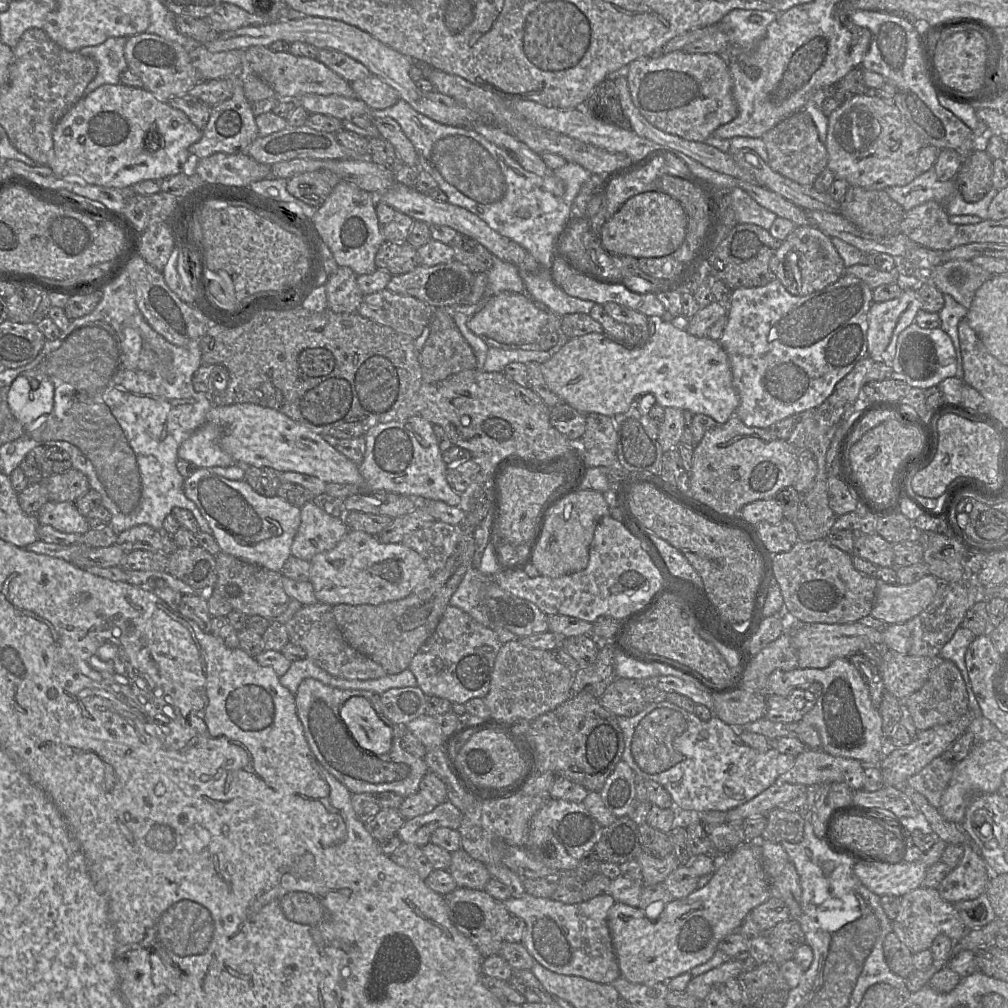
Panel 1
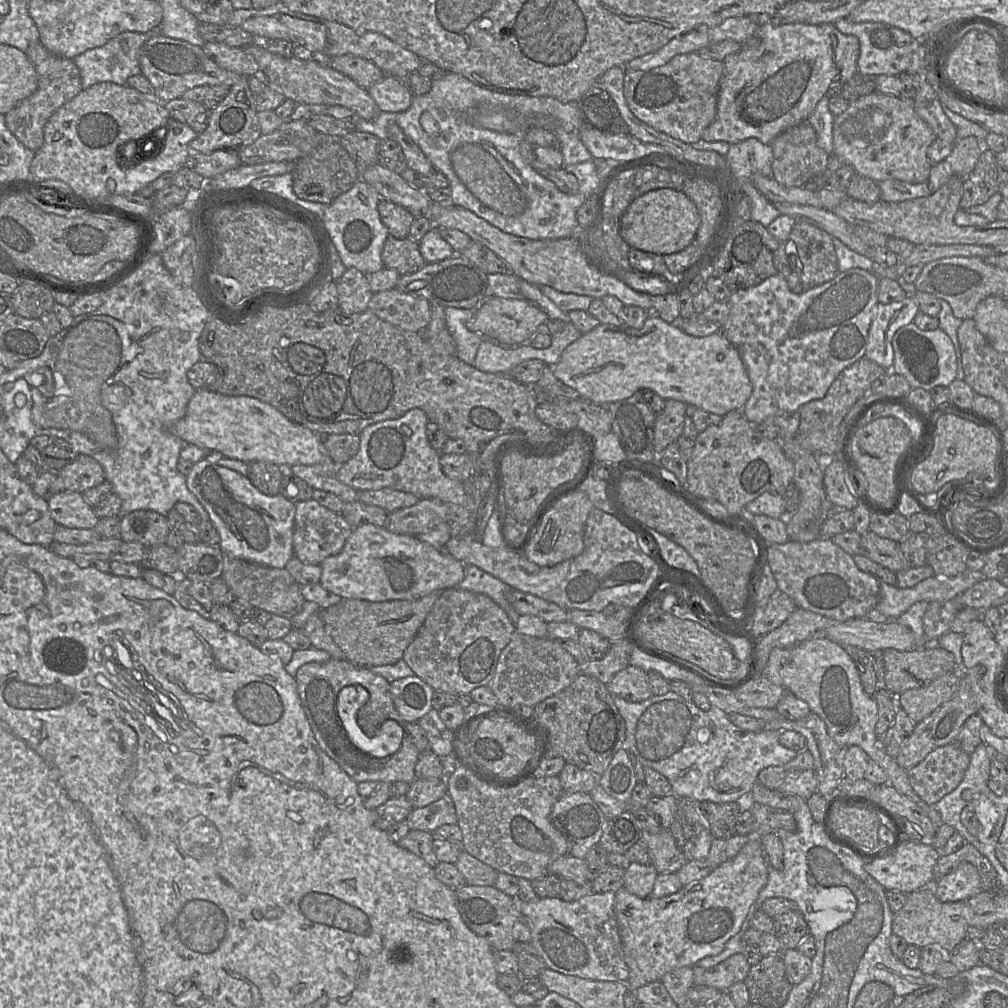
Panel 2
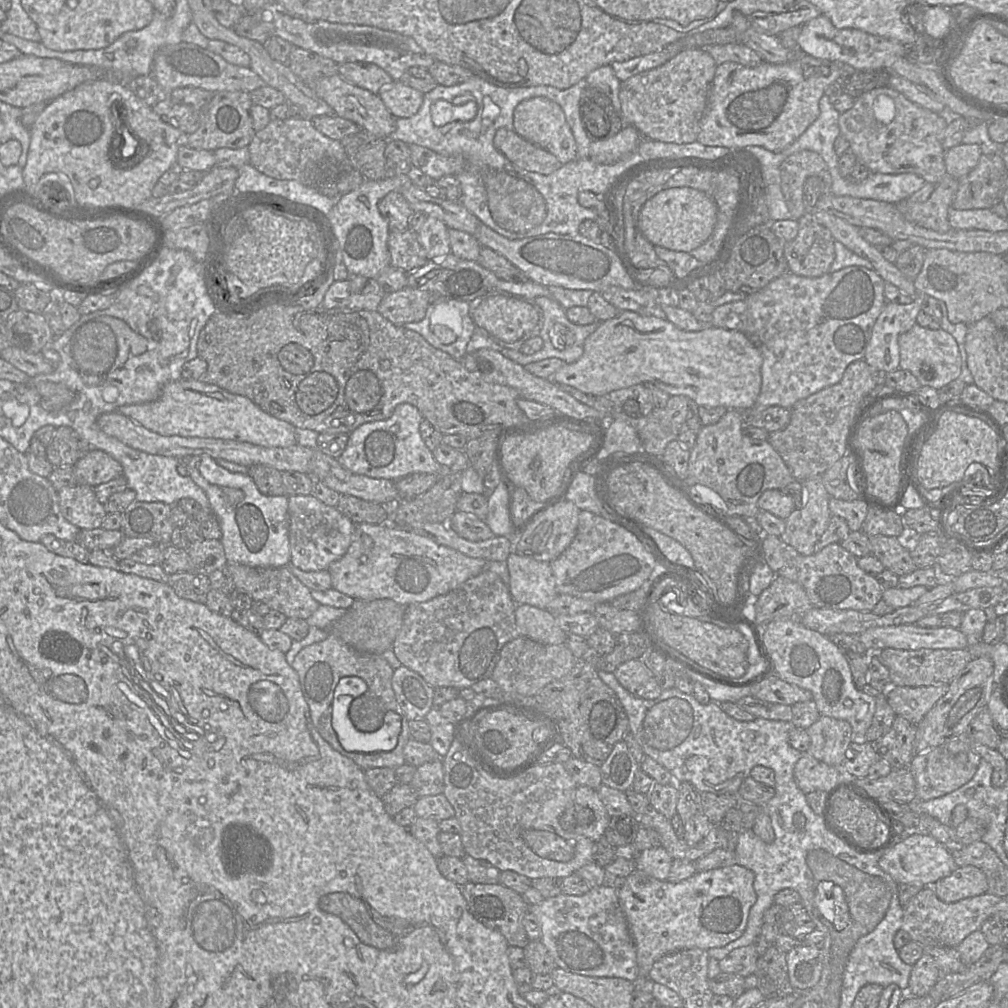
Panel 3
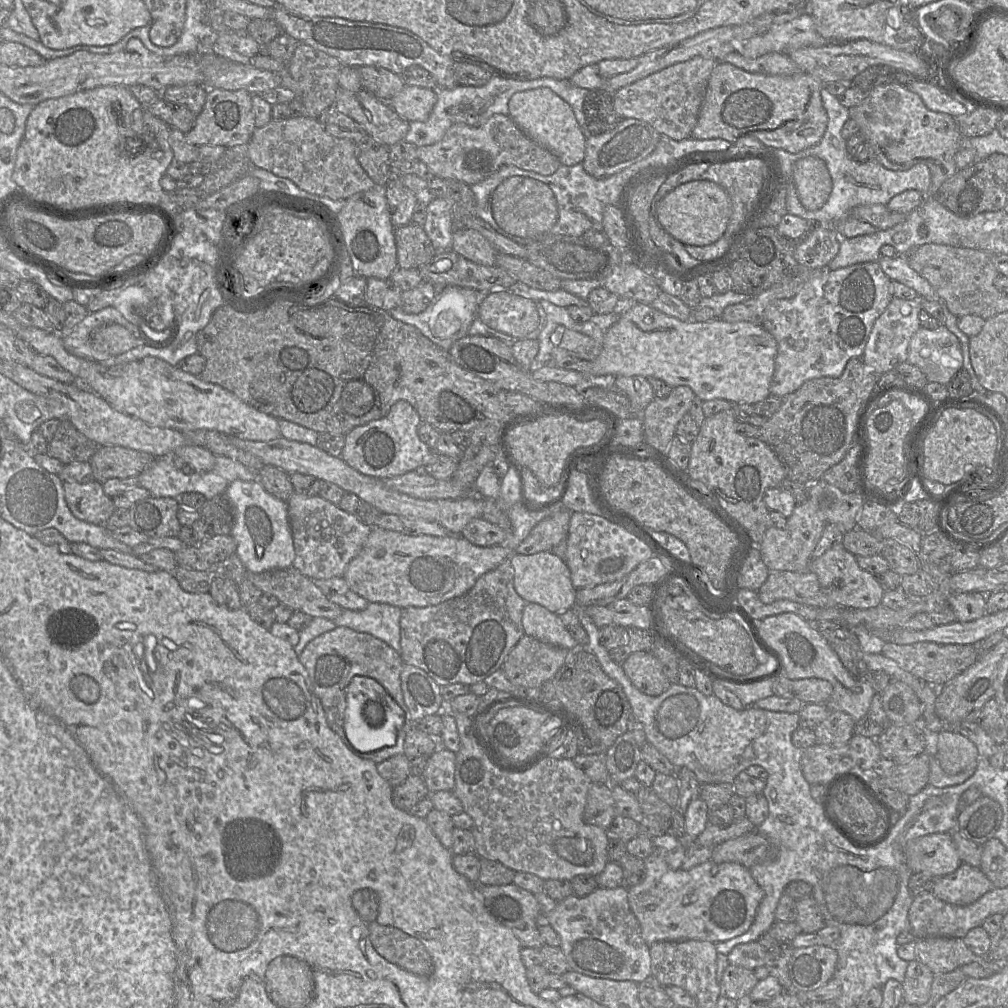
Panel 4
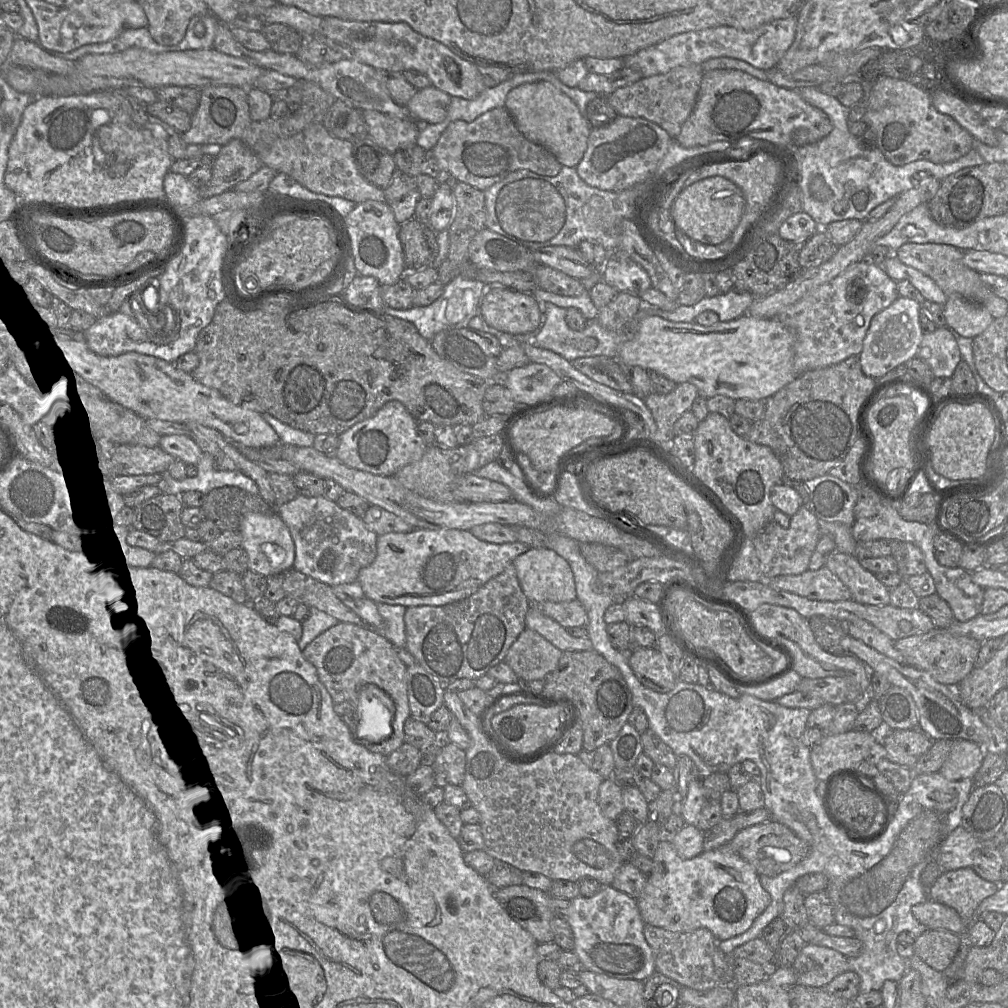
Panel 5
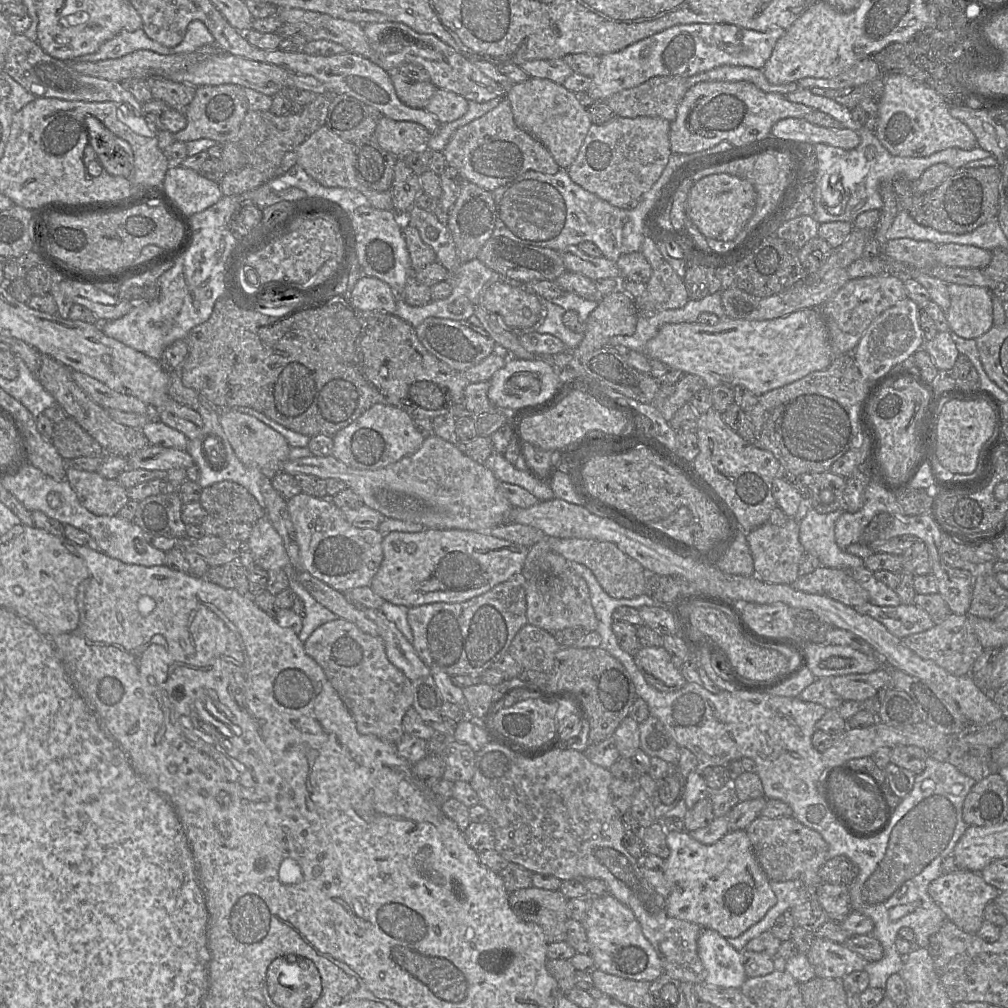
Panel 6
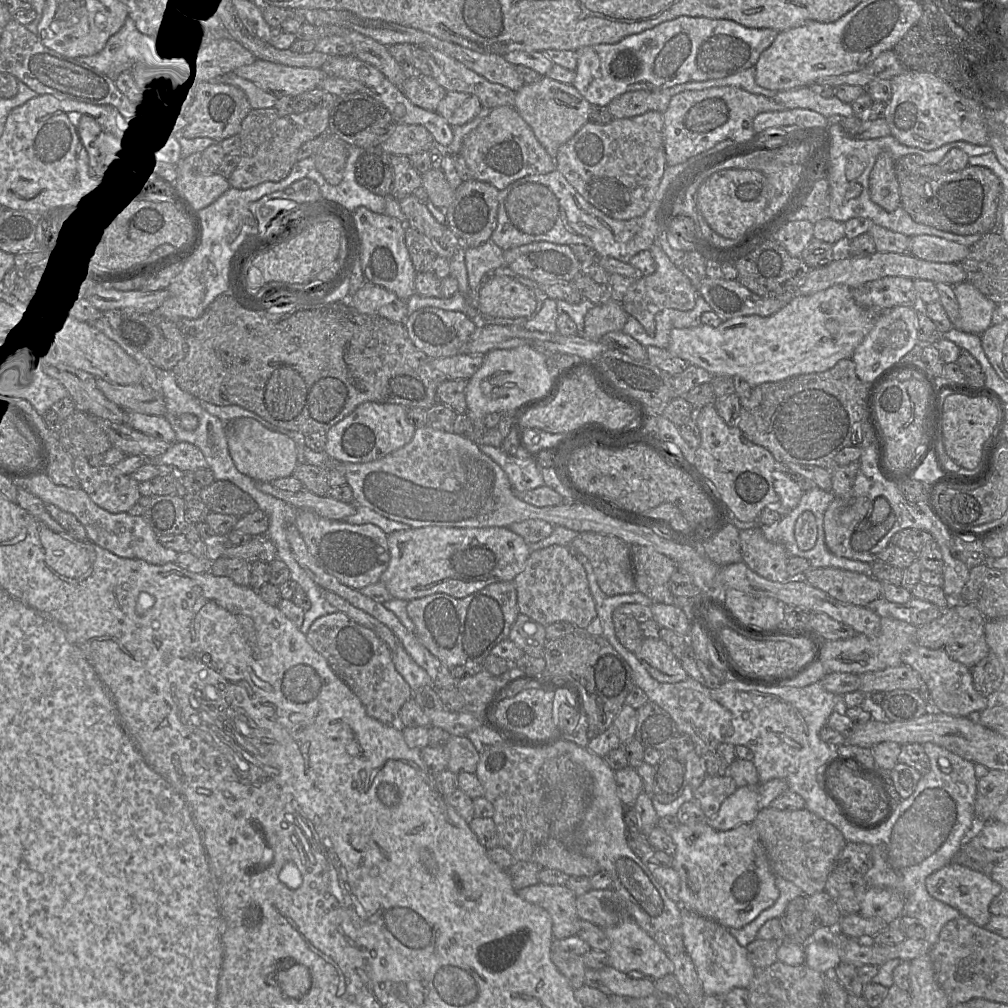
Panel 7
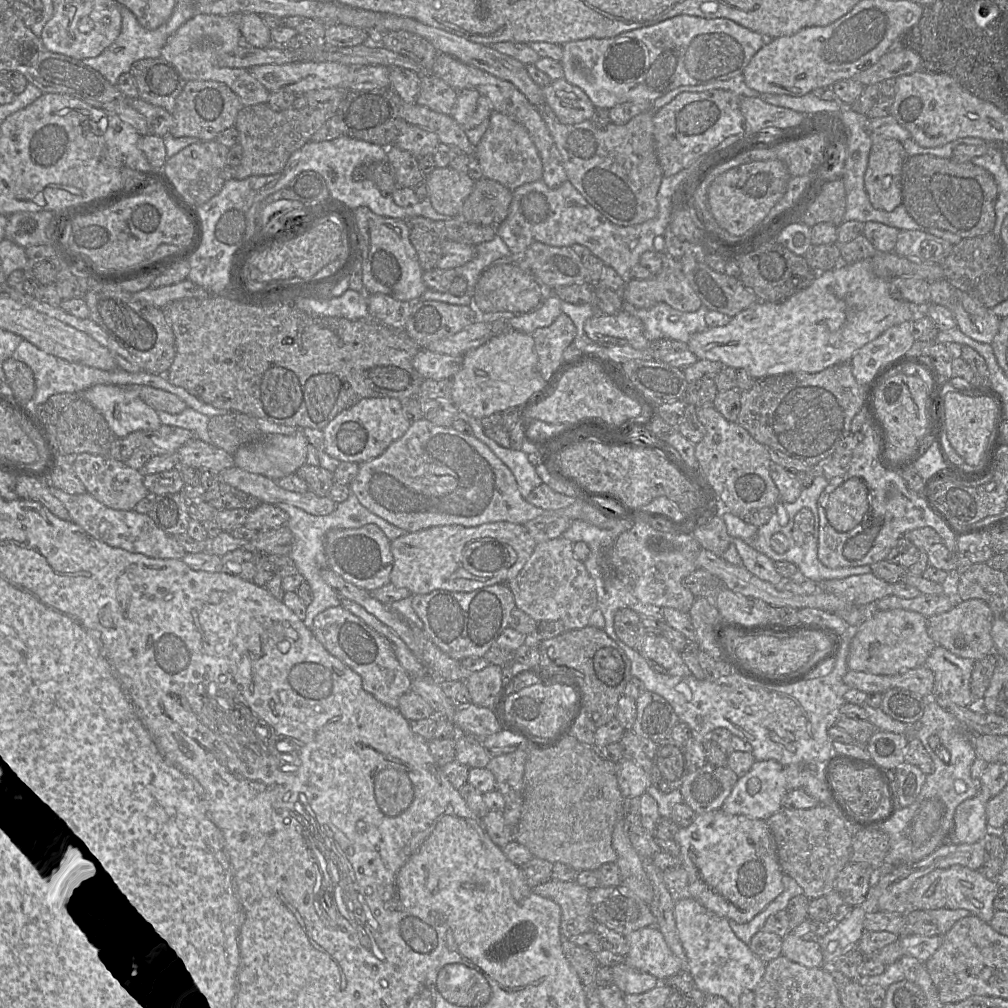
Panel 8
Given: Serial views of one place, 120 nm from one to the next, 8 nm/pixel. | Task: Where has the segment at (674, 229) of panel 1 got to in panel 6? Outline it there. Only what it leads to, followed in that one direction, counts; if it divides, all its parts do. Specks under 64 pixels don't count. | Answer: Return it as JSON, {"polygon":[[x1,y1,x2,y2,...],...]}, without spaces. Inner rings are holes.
{"polygon":[[722,173,700,179,691,188,686,201,690,222,706,237,720,241,733,240,752,217,757,193,746,180]]}

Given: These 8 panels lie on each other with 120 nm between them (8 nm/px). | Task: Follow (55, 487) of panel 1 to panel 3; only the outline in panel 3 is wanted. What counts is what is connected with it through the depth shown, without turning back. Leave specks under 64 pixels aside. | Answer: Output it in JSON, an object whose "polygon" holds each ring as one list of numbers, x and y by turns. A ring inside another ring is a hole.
{"polygon":[[91,449,73,466,77,485,91,487,109,482,123,475,121,464,107,453]]}

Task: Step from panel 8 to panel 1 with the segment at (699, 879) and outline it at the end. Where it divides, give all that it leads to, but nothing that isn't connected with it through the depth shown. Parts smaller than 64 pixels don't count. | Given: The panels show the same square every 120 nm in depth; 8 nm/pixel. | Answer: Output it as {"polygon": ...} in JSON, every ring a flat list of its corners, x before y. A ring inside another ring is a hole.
{"polygon":[[758,842,752,843,743,843,734,851,732,851,726,858,725,861,722,861,718,864,716,871,714,872,711,880,702,888,695,890,693,893,682,899,674,899,671,902,661,907,661,913,656,918,649,918,646,916,645,911,638,907,632,907,623,903,615,902,614,905,609,909,607,921,608,927,610,930,613,948,616,954,616,959,620,969,621,977,633,984,645,984,652,985,656,983,667,983,669,980,689,972,692,968,704,964,710,958,713,957,714,953,717,950,718,944,726,936,733,933,736,928,740,925,742,920,750,914,750,912,768,900,772,896,772,887,768,881,766,873,762,864,761,849]]}

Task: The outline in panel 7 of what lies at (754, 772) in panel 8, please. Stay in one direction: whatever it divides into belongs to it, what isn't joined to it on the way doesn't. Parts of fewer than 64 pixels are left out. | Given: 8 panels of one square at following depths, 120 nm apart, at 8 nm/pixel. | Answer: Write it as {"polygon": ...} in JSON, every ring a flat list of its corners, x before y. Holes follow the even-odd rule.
{"polygon":[[742,786,726,798,718,813,709,819,717,831,731,830,741,824,752,823,758,812,758,786]]}

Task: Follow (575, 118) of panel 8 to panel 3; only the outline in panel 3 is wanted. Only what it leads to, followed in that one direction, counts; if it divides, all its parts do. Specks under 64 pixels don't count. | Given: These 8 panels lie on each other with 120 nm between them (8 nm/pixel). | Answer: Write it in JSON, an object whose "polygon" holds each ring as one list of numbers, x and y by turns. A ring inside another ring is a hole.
{"polygon":[[537,96,521,101,513,112,513,127,521,137,549,151,562,164,577,158,576,141,562,108,546,97]]}

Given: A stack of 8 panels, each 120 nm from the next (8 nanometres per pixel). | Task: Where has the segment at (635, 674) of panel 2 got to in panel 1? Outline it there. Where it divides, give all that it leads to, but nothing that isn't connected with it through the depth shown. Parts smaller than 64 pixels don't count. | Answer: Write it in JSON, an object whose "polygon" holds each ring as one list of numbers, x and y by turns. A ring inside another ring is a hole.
{"polygon":[[617,677,599,700,615,716,632,717,640,713,648,704,643,689,638,680]]}

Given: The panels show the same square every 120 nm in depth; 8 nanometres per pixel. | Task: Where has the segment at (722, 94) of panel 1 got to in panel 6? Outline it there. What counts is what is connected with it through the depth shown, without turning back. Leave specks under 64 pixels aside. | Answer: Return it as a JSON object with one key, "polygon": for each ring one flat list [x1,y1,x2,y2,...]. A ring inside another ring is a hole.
{"polygon":[[657,76,613,94,606,102,615,116,659,117,671,123,688,89,686,78]]}

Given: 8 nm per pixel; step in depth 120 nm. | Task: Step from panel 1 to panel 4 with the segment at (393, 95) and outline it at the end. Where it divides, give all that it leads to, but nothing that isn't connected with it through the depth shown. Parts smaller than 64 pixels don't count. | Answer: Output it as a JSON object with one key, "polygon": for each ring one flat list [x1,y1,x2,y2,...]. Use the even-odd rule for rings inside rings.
{"polygon":[[404,86,387,103,408,122,428,120,437,101,435,89,418,86]]}

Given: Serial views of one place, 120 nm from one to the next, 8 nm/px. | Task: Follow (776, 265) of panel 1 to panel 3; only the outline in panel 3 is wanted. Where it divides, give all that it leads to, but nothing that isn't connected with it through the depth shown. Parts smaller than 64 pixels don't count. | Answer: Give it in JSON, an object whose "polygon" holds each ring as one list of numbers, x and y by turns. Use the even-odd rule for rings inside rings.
{"polygon":[[811,213,804,214,799,220,798,235,791,242,786,242,784,256,793,274,815,278,829,273,830,266,835,259,835,239,831,232,817,222]]}

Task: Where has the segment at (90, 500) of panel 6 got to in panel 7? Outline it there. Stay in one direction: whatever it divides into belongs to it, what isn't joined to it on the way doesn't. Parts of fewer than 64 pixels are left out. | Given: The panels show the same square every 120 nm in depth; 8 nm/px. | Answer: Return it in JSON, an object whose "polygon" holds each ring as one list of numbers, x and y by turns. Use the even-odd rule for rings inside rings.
{"polygon":[[86,457,73,458,73,470,80,487,99,507,111,513,127,512,141,497,139,482,130,475,121,474,114,466,91,466]]}

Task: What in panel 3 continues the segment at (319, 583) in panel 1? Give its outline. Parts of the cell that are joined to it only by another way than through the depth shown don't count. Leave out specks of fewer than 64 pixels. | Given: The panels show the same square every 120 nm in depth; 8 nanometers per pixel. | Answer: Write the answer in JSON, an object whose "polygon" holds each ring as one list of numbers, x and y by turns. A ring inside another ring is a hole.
{"polygon":[[356,524,348,551,327,571,332,588,353,599,391,599,402,605,426,602,458,588,476,577,488,562,440,545,409,529,392,524]]}

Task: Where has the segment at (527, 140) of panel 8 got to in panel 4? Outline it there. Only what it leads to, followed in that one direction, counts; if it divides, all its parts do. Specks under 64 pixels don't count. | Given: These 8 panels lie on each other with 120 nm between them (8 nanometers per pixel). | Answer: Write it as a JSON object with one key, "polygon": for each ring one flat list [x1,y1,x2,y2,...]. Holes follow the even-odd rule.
{"polygon":[[493,114,477,127,455,123,439,142,417,147,417,156,434,176,458,180,469,186,484,180,503,165,514,165,545,176,555,173,561,165,553,153,529,139,510,116,504,114]]}

